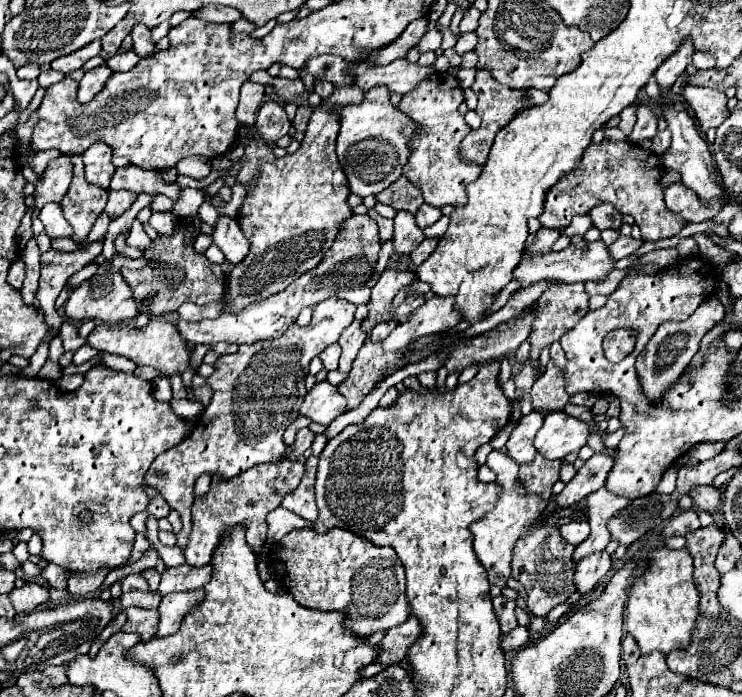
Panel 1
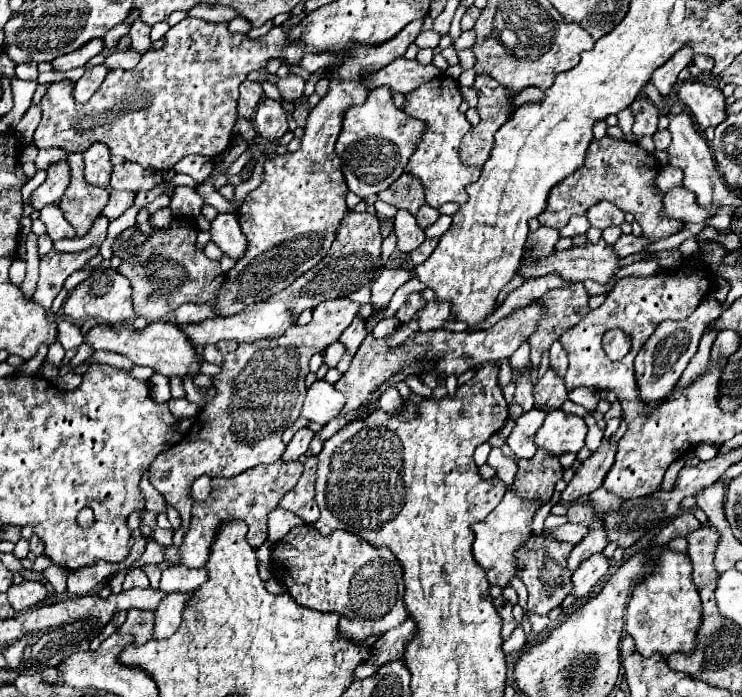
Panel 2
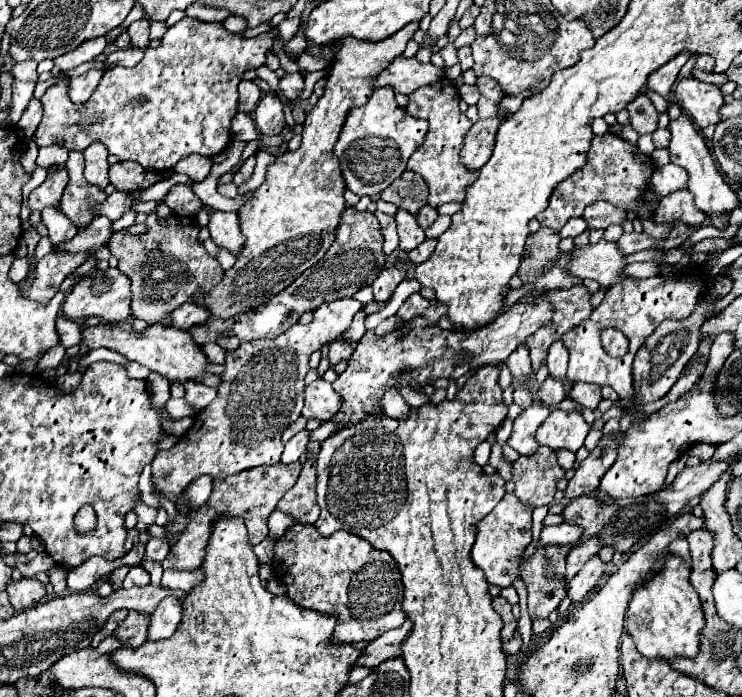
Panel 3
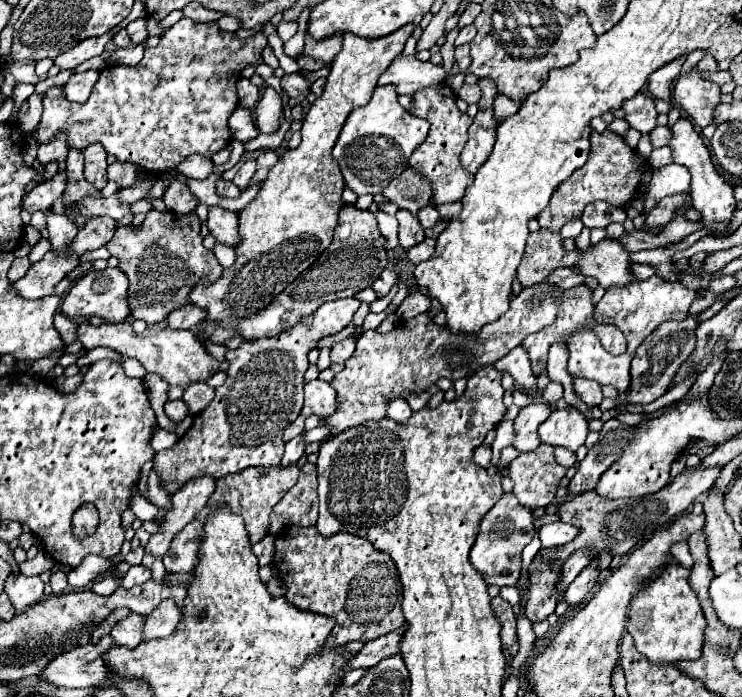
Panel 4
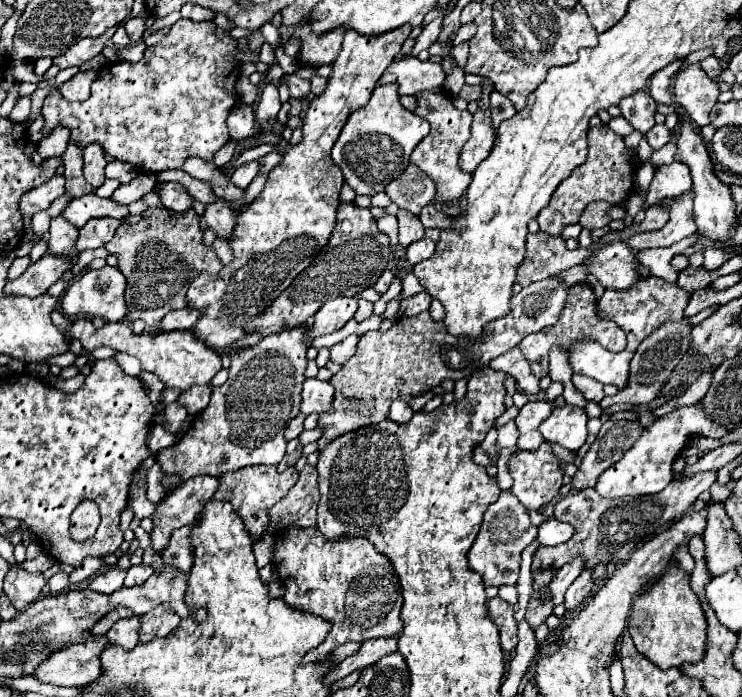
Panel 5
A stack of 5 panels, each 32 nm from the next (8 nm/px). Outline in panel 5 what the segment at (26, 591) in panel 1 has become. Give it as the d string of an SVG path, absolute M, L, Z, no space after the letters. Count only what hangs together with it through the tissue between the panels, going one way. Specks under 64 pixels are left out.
M12 564L4 578L4 594L16 606L16 610L24 610L24 606L36 602L44 588L46 580L42 572L28 572L20 564Z

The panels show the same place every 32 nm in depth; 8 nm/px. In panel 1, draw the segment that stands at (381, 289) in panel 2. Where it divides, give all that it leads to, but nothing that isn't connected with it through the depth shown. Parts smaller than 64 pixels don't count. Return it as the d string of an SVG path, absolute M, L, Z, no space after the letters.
M384 270L380 274L378 282L372 286L372 298L368 302L368 308L370 308L368 318L362 322L362 330L366 334L370 334L370 330L384 320L404 322L406 318L412 316L416 306L422 306L426 302L422 294L408 292L406 300L398 308L392 308L392 298L396 296L396 292L408 286L412 280L416 280L416 276L406 270Z

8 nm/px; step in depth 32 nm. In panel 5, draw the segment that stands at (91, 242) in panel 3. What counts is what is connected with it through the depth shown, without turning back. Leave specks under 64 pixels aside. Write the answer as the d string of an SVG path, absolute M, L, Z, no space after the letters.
M130 216L126 218L90 218L80 228L80 240L78 240L78 252L86 248L100 248L104 246L116 232L118 226L130 222Z

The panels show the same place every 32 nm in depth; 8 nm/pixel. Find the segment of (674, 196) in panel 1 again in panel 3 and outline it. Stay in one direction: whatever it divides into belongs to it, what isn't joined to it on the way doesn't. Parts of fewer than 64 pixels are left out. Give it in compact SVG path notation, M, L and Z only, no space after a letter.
M680 190L680 192L660 198L650 220L656 224L664 224L664 222L672 222L678 218L688 224L704 222L704 214L692 204L692 194L688 190Z

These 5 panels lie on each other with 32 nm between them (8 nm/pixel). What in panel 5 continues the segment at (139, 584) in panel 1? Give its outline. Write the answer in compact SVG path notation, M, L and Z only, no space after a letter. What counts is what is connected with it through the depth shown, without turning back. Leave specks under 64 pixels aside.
M140 564L140 566L132 566L126 574L126 580L124 580L124 586L140 586L144 584L144 580L148 580L148 576L152 576L154 568L148 566L148 564Z

